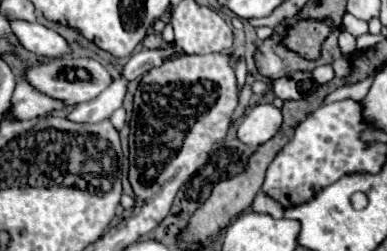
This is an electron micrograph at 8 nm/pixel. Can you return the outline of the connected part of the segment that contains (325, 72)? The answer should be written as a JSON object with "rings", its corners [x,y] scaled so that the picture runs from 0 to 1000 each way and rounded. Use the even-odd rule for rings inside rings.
{"rings":[[[829,259],[829,267],[809,275],[809,307],[819,331],[850,331],[866,307],[866,291],[860,291],[855,259]]]}

